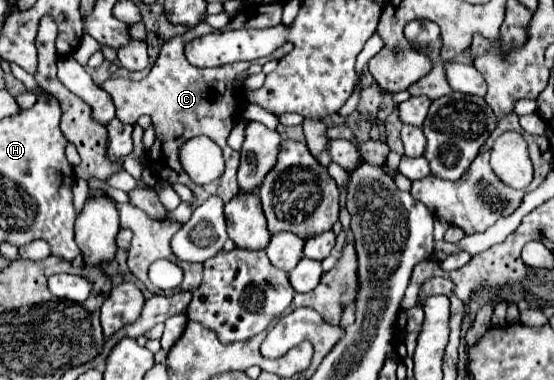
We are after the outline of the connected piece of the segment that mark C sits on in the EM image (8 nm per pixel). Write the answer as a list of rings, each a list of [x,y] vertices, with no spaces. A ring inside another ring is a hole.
[[[202,22],[202,24],[196,24],[194,28],[190,28],[186,34],[166,40],[164,46],[160,48],[158,60],[154,62],[150,74],[144,80],[130,82],[126,78],[110,78],[102,84],[102,88],[112,96],[114,106],[116,106],[116,116],[121,122],[135,124],[142,115],[152,118],[156,140],[154,140],[154,146],[146,152],[146,160],[152,160],[152,162],[148,162],[148,166],[154,170],[154,174],[158,178],[186,184],[196,194],[196,202],[192,204],[194,208],[200,206],[210,196],[220,196],[224,202],[228,202],[240,192],[238,182],[236,182],[240,152],[232,150],[226,144],[226,138],[232,130],[234,116],[238,114],[238,108],[244,102],[242,92],[232,86],[232,80],[240,72],[244,72],[246,66],[244,66],[244,62],[238,62],[238,64],[226,64],[222,68],[194,68],[194,66],[190,66],[190,62],[184,56],[184,46],[190,40],[194,40],[200,34],[206,34],[210,30],[212,28],[208,26],[208,22]],[[192,134],[204,134],[204,136],[216,140],[216,144],[222,148],[224,160],[226,160],[224,174],[218,180],[204,184],[204,186],[194,184],[180,166],[180,146],[186,140],[190,140]]]

